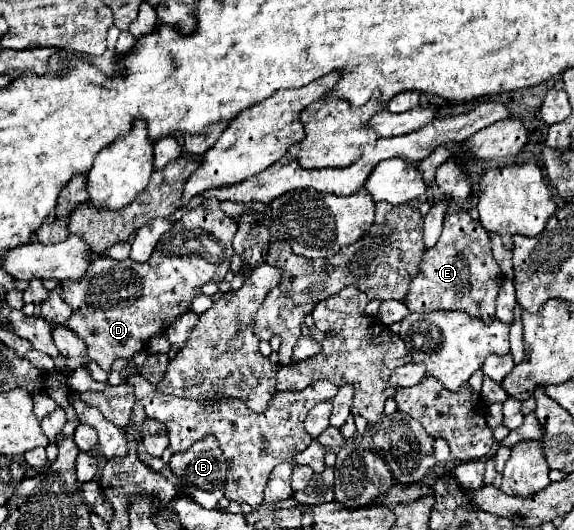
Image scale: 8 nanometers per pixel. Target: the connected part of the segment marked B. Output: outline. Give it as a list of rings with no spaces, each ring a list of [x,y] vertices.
[[[207,435],[199,439],[195,445],[191,445],[191,449],[183,453],[175,453],[169,465],[171,465],[171,471],[181,479],[181,483],[185,485],[185,489],[191,493],[191,497],[197,503],[201,503],[207,509],[215,509],[219,505],[219,499],[223,497],[223,491],[225,491],[227,463],[225,463],[223,451],[219,449],[219,443],[215,441],[215,437]]]

